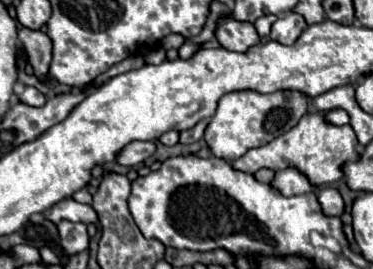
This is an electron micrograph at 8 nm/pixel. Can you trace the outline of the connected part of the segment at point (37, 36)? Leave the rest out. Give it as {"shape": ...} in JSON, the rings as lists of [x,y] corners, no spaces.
{"shape":[[[21,27],[19,29],[19,41],[23,43],[23,47],[29,55],[29,63],[33,65],[37,77],[45,79],[47,67],[49,67],[49,61],[51,61],[51,49],[53,49],[53,43],[47,37],[47,33],[43,33],[39,29]]]}

